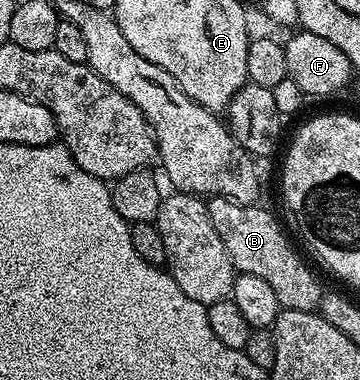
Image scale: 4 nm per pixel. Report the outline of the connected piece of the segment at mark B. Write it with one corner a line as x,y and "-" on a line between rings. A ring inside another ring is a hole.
226,197
208,198
207,204
211,223
219,239
223,239
223,247
227,247
227,255
237,273
265,280
274,289
275,299
279,299
282,309
311,313
320,306
323,288
316,275
305,266
304,259
293,250
284,227
271,210
260,209
257,203
240,205

